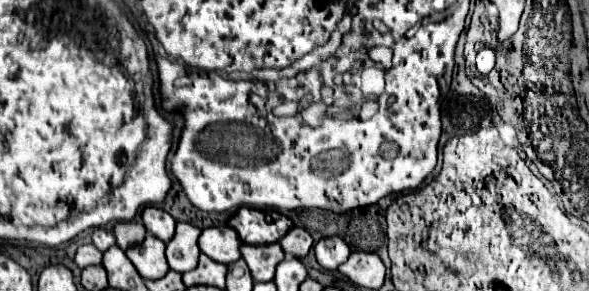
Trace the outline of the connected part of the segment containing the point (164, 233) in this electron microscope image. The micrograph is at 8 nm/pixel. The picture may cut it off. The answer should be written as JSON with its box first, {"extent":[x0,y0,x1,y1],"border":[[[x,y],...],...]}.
{"extent":[143,206,175,242],"border":[[[147,206],[143,210],[143,222],[145,222],[145,228],[157,236],[159,240],[163,242],[169,242],[175,234],[175,220],[171,214],[167,214],[165,210],[161,208],[155,208],[155,206]]]}

